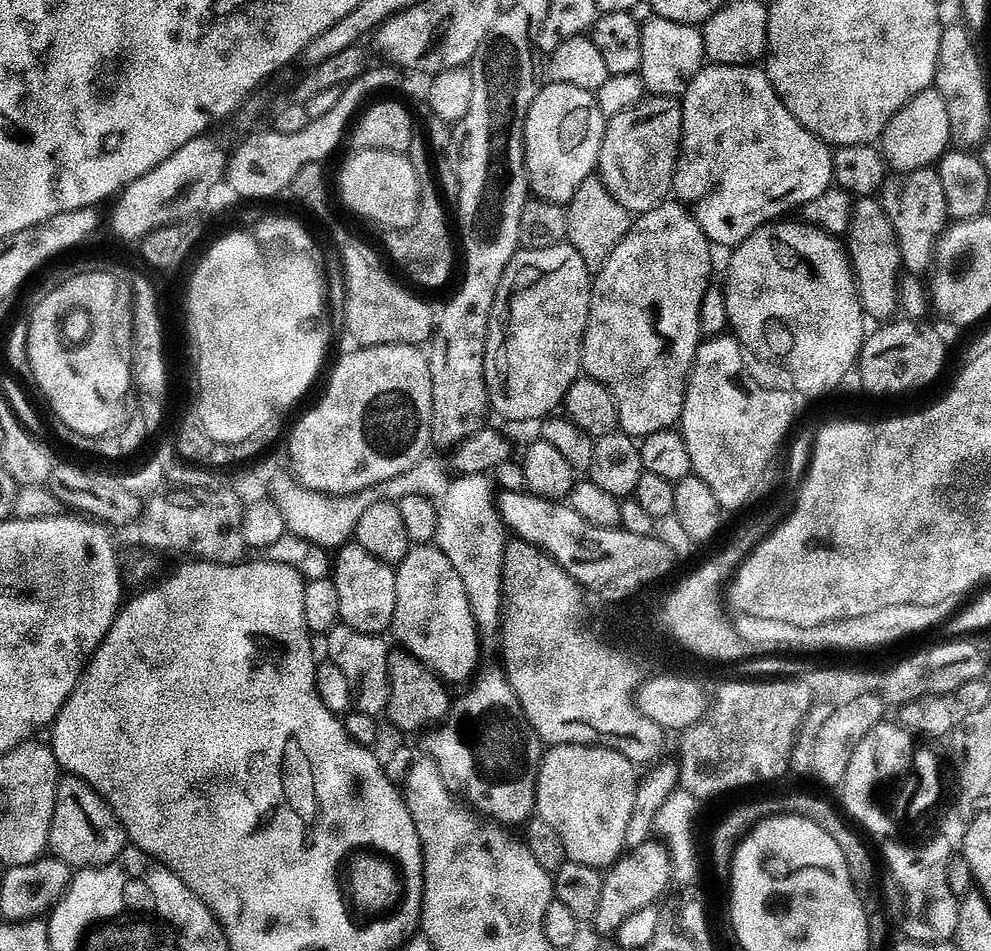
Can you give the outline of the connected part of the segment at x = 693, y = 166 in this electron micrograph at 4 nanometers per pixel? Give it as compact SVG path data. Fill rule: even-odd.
M713 64L700 69L699 74L688 83L688 91L682 97L684 106L684 143L680 149L680 163L676 165L676 179L674 181L674 192L677 197L690 209L693 216L696 217L698 226L706 234L708 243L713 246L735 250L750 234L754 234L759 228L765 228L767 224L779 221L787 212L794 213L804 207L804 204L813 202L822 194L826 194L829 188L833 187L832 179L832 154L833 149L824 141L819 140L813 132L808 132L790 114L790 110L782 101L780 96L774 90L774 86L768 80L767 71L761 70L756 66L741 66L739 64Z

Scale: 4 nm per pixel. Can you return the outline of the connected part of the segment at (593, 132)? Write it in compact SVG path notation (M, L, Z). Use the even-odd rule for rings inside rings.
M548 82L545 88L543 85L532 99L528 121L524 123L524 149L531 191L539 199L567 206L574 198L578 186L582 186L582 182L589 180L597 171L605 127L606 118L593 93L578 90L578 86L566 86L555 82Z

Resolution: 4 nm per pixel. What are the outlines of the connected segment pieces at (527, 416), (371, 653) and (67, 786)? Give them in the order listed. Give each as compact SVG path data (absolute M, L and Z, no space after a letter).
M567 242L540 250L526 248L517 251L515 258L508 263L492 307L493 313L508 313L497 315L488 323L488 349L484 359L488 403L495 415L497 412L508 420L543 421L555 413L552 411L559 404L561 407L565 403L573 382L582 376L584 335L590 318L593 283L593 273L586 262L582 262L582 254Z
M341 622L327 633L327 659L338 666L350 682L354 693L354 704L361 712L368 716L383 717L388 710L388 703L392 698L392 661L388 656L388 644L383 635L371 636L359 632Z
M65 775L57 793L51 855L71 864L76 870L99 870L117 863L124 847L129 847L129 844L128 833L116 817L115 810L92 789L92 785L77 776Z

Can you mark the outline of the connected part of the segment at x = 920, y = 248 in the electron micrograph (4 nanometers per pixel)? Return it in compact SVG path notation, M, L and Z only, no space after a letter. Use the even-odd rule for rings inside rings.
M931 167L893 175L884 182L882 203L900 243L903 267L907 271L909 268L912 272L927 273L936 250L936 241L950 223L946 190L942 190L939 171Z

